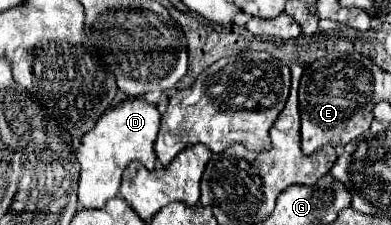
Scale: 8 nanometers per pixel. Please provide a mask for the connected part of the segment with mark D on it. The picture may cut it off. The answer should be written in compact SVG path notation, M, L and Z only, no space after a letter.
M129 97L109 109L91 133L81 139L81 147L77 151L77 159L81 163L79 177L79 201L85 209L101 209L109 199L117 197L119 183L127 163L137 159L147 169L155 167L155 139L161 125L161 113L153 103L147 103L139 97Z

